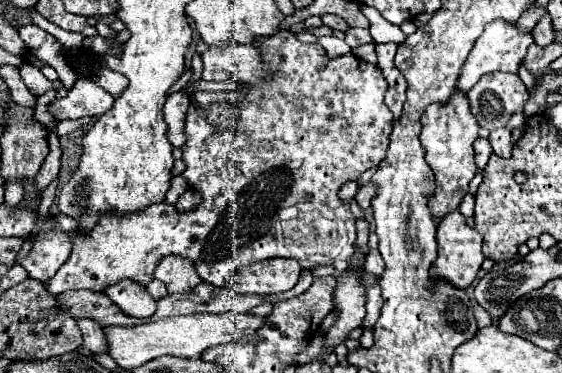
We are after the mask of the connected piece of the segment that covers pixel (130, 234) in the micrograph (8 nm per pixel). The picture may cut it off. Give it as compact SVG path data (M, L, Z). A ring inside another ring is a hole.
M282 30L282 34L274 34L274 38L262 38L260 46L226 46L226 50L218 50L216 46L210 46L208 52L202 54L204 58L204 80L226 80L230 76L236 76L240 80L246 80L246 86L242 86L240 90L236 92L192 92L190 94L190 108L186 112L186 118L184 118L184 134L186 134L186 142L182 146L182 160L186 164L186 172L184 172L184 178L188 180L190 188L194 188L196 192L202 194L202 202L190 210L190 212L178 212L174 206L170 204L154 204L154 206L148 206L144 212L138 212L138 214L128 214L128 216L102 216L98 226L88 234L88 236L80 236L80 234L72 234L72 242L74 242L74 250L72 250L72 256L70 256L70 262L66 262L66 266L62 266L62 270L58 270L58 274L46 282L46 288L52 292L52 294L62 294L66 290L80 290L80 288L86 288L86 290L94 290L94 292L102 292L108 284L116 284L124 278L130 278L134 282L140 282L140 284L150 284L150 280L154 278L154 268L160 264L160 260L164 256L180 256L180 258L186 258L194 264L198 276L202 278L202 282L208 282L212 286L224 286L224 280L234 272L238 270L240 266L248 266L252 262L258 262L258 260L266 260L266 258L274 258L274 256L288 256L288 258L296 258L300 262L302 268L316 268L320 264L326 264L324 258L328 258L328 252L312 252L316 254L314 258L320 258L320 260L310 260L310 252L308 248L304 246L304 242L300 242L302 238L302 230L300 226L304 226L302 222L308 218L308 208L328 208L328 210L334 210L336 218L344 220L346 222L346 214L350 214L350 208L348 204L340 200L338 196L338 190L350 182L350 180L358 180L362 176L362 172L366 172L368 168L374 168L378 166L384 158L386 158L386 148L388 148L388 138L390 138L390 132L392 132L392 112L388 110L388 106L384 104L384 92L388 88L382 72L378 66L374 64L368 64L360 58L356 58L354 54L344 54L340 58L328 58L326 52L322 50L320 44L302 44L290 30ZM218 100L226 100L226 102L232 102L238 110L240 110L240 122L238 122L238 130L236 132L220 132L218 128L210 126L206 122L206 110L212 102L218 102Z

